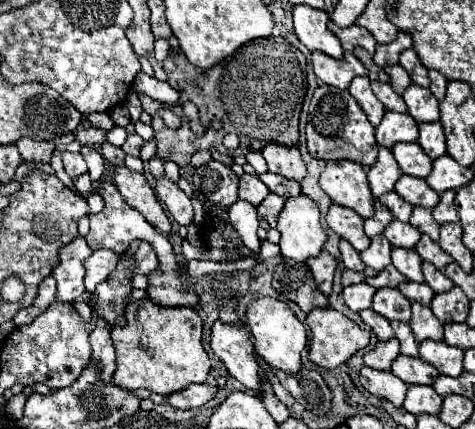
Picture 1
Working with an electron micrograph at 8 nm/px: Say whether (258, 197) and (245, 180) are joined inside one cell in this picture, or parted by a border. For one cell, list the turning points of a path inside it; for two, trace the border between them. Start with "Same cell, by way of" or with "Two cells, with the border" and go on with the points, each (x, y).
Same cell, by way of (252, 188)

